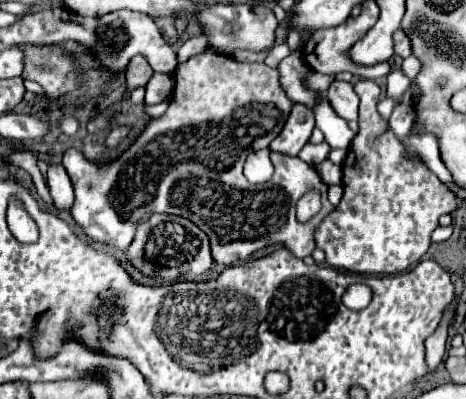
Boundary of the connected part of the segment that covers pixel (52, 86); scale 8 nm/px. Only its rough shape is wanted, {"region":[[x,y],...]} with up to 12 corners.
{"region":[[60,45],[19,46],[23,78],[49,96],[75,88]]}

